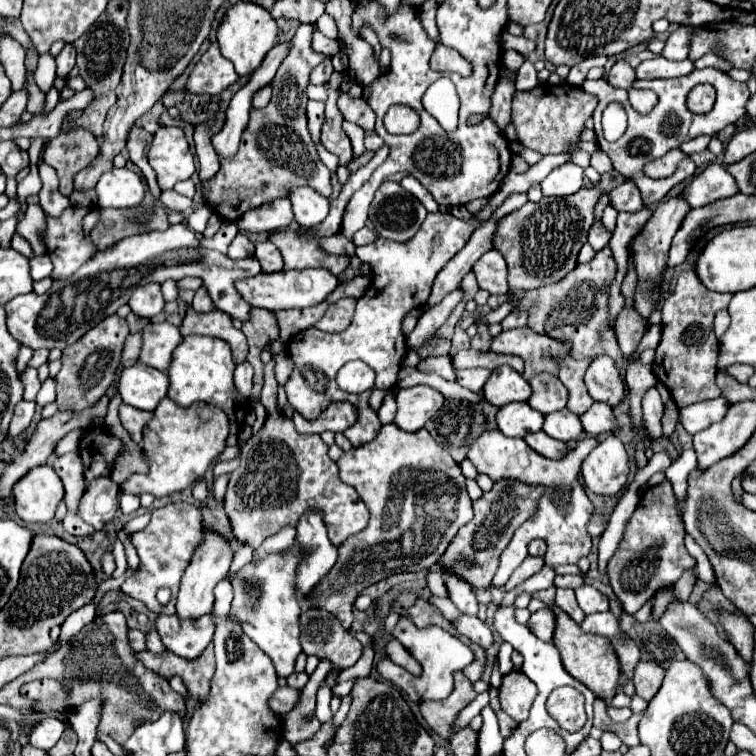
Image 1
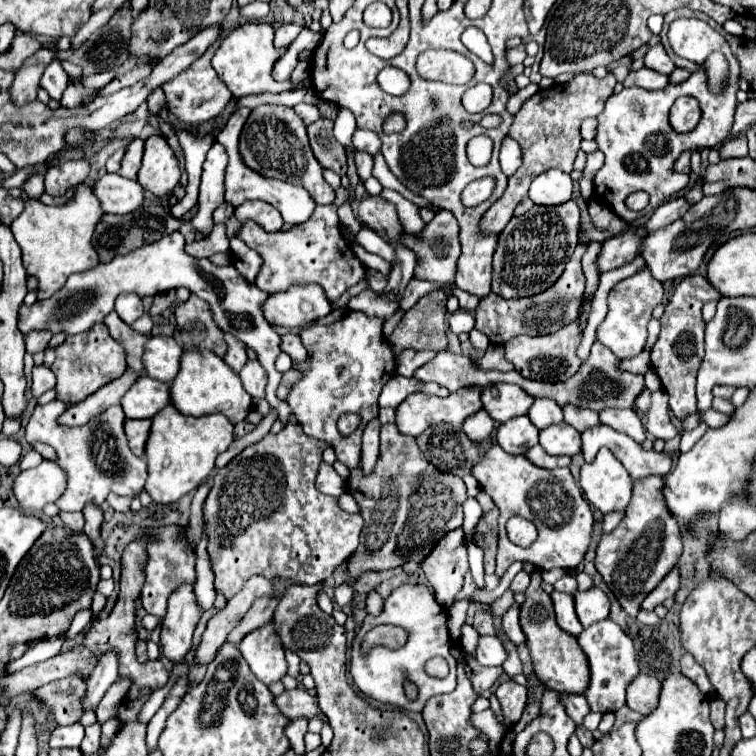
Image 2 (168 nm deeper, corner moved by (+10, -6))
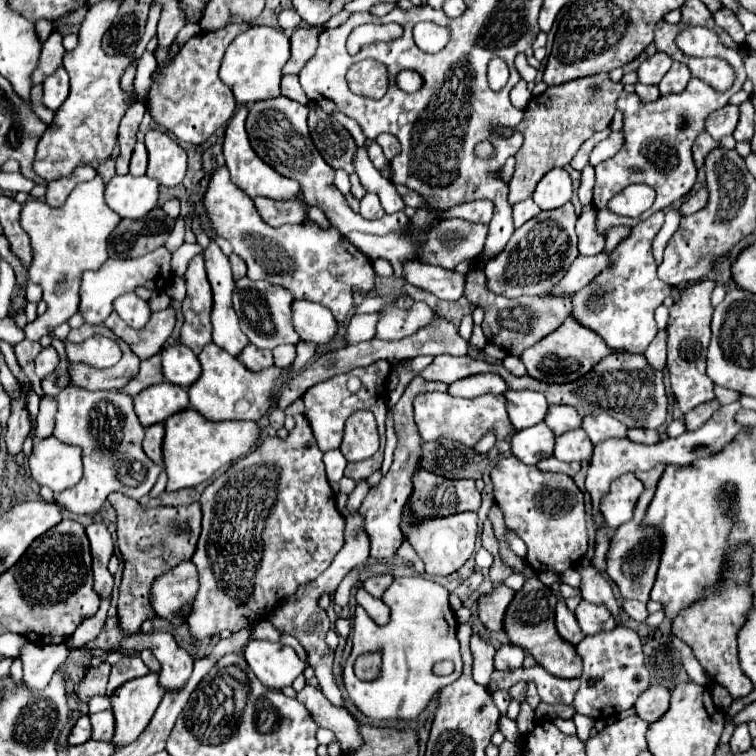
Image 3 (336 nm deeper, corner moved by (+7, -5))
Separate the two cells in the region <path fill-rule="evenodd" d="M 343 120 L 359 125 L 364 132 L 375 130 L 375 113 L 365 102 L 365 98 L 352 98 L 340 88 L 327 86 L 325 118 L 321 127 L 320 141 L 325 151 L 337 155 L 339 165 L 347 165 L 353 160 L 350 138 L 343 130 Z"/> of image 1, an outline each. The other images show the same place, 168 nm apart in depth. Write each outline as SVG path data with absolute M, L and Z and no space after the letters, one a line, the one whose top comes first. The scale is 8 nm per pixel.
M327 86L325 102L325 118L321 127L320 141L325 151L337 155L339 165L347 165L353 160L353 149L350 138L343 130L343 116L338 108L337 98L340 98L340 88Z
M341 92L337 98L338 108L343 120L359 125L364 132L375 130L375 113L365 102L365 98L352 98L347 92Z

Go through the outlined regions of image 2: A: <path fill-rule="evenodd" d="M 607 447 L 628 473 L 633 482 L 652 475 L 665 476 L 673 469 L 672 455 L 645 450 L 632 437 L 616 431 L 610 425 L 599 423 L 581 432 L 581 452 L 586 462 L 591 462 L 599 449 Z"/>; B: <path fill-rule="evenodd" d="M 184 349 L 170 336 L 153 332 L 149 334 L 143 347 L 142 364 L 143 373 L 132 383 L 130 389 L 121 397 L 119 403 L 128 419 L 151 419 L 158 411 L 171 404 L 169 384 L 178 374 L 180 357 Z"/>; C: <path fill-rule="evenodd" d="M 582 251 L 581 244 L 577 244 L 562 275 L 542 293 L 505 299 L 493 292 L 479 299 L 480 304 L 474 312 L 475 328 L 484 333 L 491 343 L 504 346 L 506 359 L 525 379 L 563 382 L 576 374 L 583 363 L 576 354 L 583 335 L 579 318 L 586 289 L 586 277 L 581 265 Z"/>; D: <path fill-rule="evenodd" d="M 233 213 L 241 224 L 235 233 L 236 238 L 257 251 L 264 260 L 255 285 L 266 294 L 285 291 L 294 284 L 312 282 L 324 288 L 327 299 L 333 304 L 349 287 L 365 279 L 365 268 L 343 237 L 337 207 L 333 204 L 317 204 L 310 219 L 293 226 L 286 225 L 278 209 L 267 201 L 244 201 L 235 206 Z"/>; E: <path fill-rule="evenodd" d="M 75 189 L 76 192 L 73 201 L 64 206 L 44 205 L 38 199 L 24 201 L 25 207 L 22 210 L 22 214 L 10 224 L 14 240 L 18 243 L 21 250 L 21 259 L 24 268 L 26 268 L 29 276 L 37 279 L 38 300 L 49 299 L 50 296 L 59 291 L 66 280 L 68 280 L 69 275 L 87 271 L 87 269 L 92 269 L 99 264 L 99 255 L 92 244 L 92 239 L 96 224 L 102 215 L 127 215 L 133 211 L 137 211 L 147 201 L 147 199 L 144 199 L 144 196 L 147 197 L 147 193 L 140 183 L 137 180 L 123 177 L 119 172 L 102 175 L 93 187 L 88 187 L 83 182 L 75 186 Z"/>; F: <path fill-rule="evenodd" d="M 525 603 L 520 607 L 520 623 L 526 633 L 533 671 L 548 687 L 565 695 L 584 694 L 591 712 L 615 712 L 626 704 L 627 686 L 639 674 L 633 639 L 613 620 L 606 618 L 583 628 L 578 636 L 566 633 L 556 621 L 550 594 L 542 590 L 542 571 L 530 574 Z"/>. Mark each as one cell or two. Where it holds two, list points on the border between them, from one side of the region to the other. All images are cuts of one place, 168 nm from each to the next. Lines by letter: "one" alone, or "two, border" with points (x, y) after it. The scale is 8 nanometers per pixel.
A: one
B: two, border (143, 373), (156, 378), (168, 384)
C: two, border (578, 320), (572, 321), (553, 333), (537, 335), (518, 334), (502, 344)
D: two, border (241, 224), (253, 221), (268, 231), (275, 231), (286, 226)
E: two, border (92, 187), (91, 191), (97, 199), (100, 208), (105, 213)
F: two, border (577, 636), (578, 646), (585, 655), (589, 665), (589, 684), (584, 694)

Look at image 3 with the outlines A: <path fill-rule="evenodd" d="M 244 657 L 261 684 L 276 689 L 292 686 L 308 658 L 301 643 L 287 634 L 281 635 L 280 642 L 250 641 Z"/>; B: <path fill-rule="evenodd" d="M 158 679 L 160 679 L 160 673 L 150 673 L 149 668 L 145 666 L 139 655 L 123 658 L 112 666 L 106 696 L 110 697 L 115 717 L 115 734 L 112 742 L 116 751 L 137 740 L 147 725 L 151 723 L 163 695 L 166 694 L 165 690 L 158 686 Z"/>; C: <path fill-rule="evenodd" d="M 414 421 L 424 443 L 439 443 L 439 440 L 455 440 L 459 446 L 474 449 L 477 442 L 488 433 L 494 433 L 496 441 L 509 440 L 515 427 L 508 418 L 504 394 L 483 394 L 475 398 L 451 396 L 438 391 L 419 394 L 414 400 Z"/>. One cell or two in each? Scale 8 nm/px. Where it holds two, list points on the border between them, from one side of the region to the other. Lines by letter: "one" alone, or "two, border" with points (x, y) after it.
A: two, border (279, 642), (287, 644), (304, 660)
B: two, border (150, 673), (126, 679), (110, 694), (110, 697)
C: one

